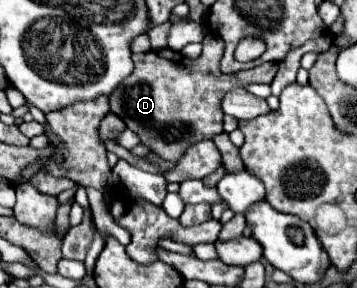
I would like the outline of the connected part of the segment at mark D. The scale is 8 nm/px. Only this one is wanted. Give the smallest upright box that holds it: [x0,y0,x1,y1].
[110,33,278,161]

